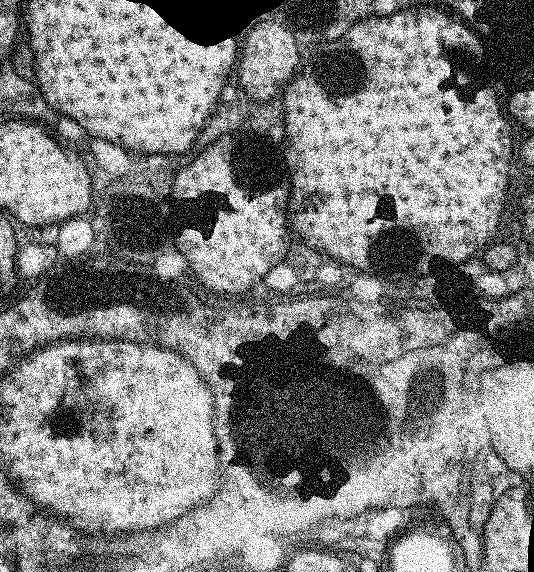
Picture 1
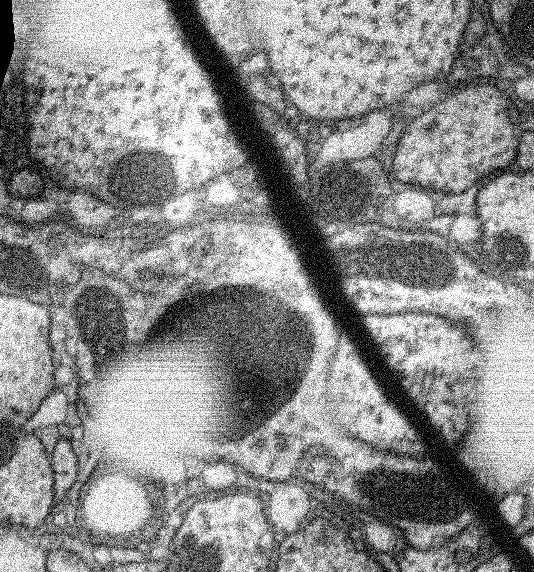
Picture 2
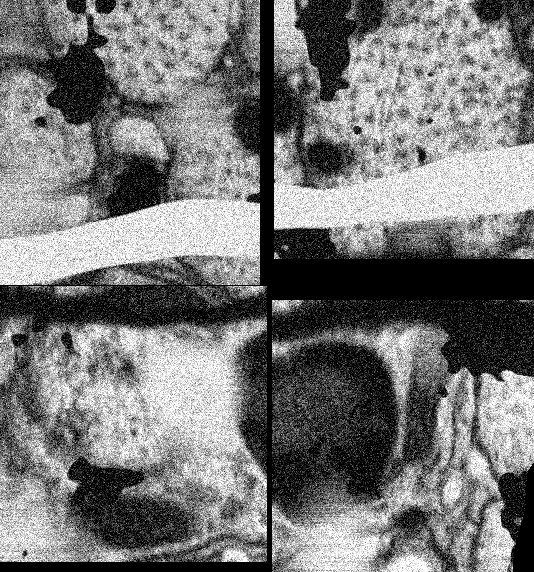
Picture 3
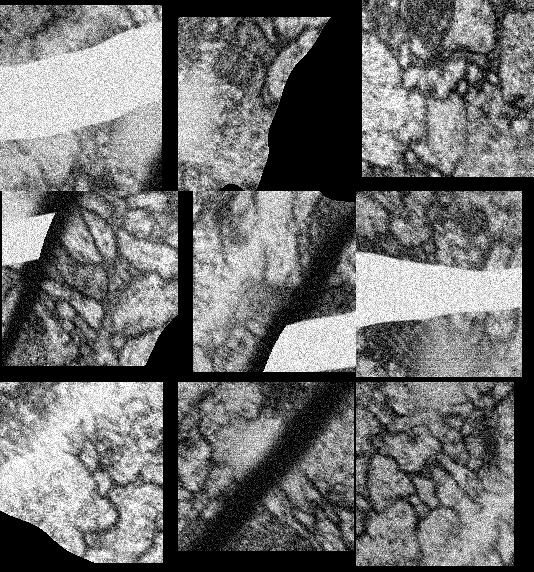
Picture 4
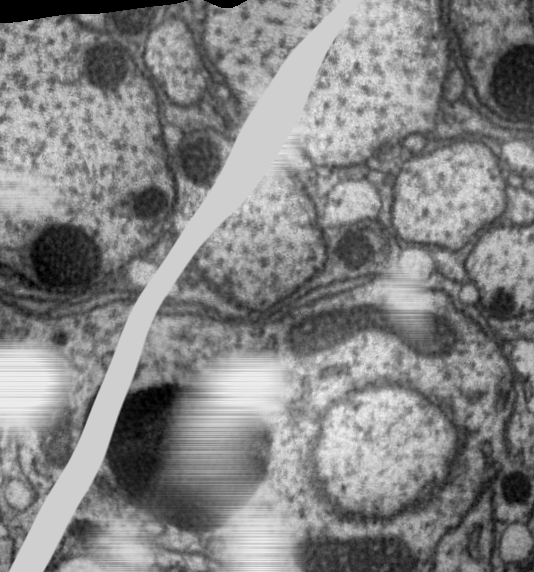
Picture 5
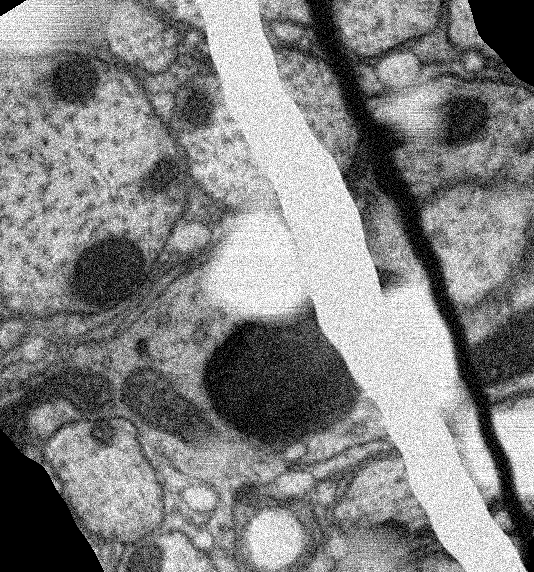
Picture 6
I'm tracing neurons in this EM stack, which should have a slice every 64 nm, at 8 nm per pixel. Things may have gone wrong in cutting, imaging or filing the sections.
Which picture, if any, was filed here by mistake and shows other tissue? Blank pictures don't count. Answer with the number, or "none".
4

